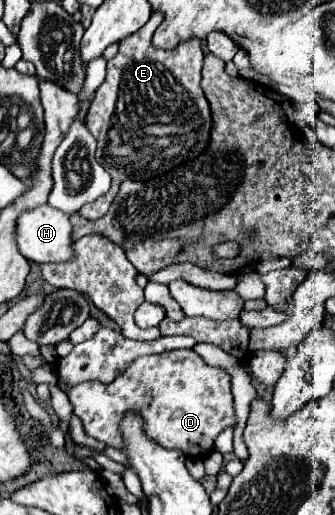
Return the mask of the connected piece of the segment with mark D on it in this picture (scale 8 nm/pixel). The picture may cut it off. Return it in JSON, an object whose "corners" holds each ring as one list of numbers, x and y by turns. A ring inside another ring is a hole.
{"corners":[[176,350,176,352,162,352,152,356,136,358,126,370,118,372,112,384,102,382,82,382,78,386,60,386,66,392,74,414,82,420,84,432,108,446,124,450,124,438,120,430,120,422,128,412,138,414,144,418,144,432,150,440,158,442,168,450,178,450,186,458,204,458,214,450,216,436,226,430,226,426,236,426,234,414,234,398,230,392,230,374,222,368,208,366,194,350]]}

